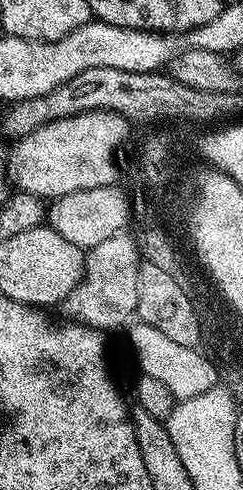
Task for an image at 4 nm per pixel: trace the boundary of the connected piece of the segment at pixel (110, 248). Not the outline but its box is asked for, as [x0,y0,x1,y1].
[62,233,141,332]

